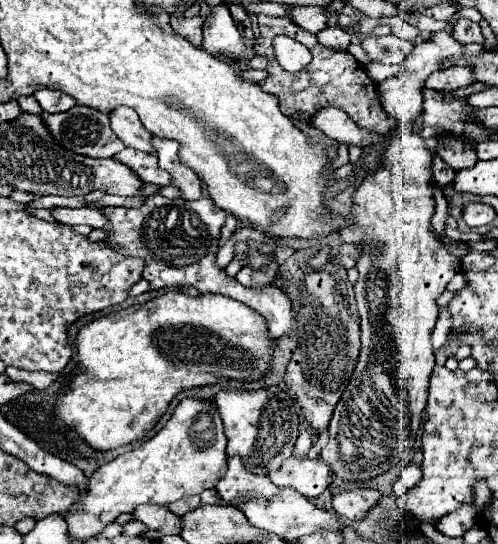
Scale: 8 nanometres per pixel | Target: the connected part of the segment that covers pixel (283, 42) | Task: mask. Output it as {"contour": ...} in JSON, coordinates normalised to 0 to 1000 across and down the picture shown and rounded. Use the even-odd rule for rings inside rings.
{"contour":[[[556,66],[548,72],[550,99],[576,132],[600,132],[624,114],[624,96],[580,66]]]}

